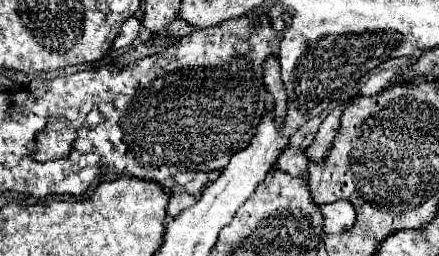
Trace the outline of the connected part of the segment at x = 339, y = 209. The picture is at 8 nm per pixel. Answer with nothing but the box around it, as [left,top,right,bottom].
[319,199,355,233]

